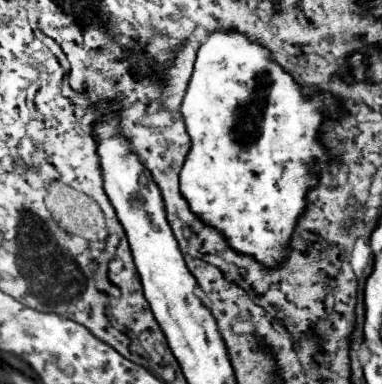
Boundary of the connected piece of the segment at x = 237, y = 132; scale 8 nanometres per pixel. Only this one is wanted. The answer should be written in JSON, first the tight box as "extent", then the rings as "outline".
{"extent":[179,31,339,267],"outline":[[[237,31],[209,35],[197,51],[195,69],[181,103],[181,115],[193,145],[179,179],[191,211],[219,229],[235,251],[253,255],[267,267],[281,265],[289,253],[287,243],[297,217],[305,209],[305,193],[317,183],[317,173],[329,159],[317,141],[319,125],[325,115],[337,117],[339,113],[339,105],[327,93],[317,93],[313,99],[303,97],[301,87],[269,59],[267,49],[251,43],[245,35]]]}

